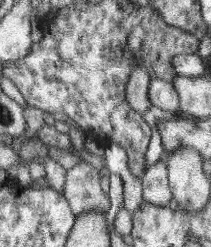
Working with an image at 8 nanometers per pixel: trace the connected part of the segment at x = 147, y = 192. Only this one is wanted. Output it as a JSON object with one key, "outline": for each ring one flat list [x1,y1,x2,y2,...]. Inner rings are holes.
{"outline":[[159,160,146,169,142,178,142,198,154,206,169,206,172,194,166,161]]}

